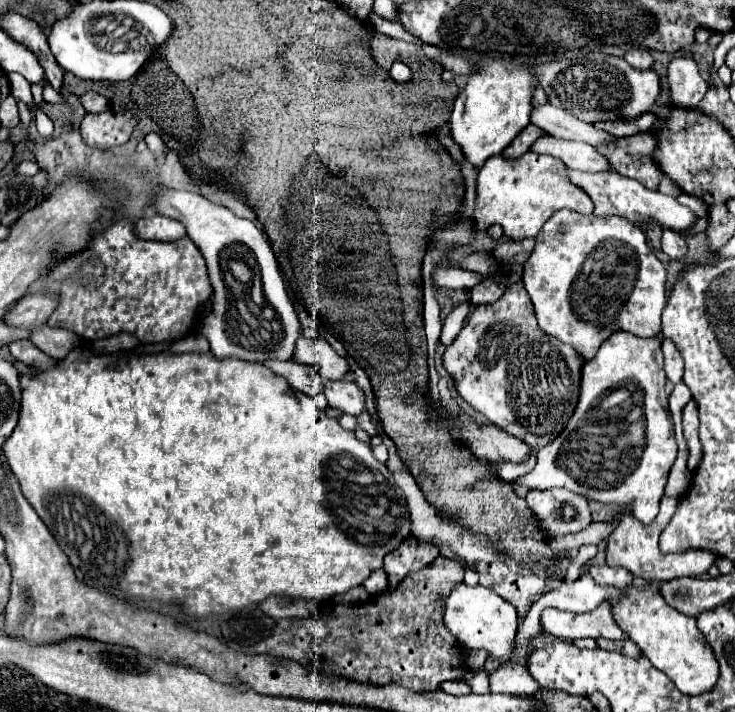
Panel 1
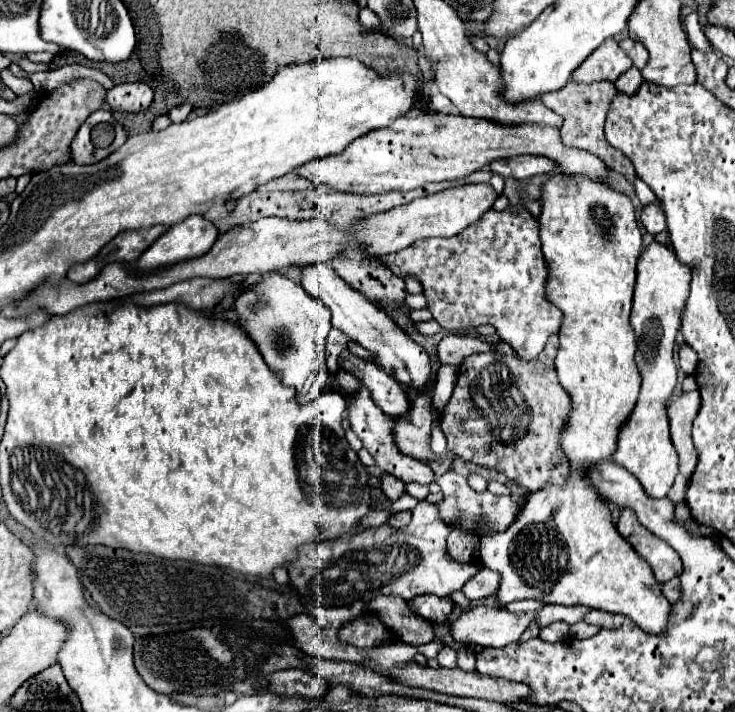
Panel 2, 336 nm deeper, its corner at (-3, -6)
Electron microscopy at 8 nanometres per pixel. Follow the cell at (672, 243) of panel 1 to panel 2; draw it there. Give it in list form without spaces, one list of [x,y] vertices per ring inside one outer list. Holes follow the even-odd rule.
[[[647,204],[641,212],[641,222],[647,228],[647,232],[651,232],[651,234],[659,234],[667,226],[667,220],[665,220],[659,204]]]

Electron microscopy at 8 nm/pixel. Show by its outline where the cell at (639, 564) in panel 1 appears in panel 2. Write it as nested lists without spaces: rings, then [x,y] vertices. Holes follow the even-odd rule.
[[[625,508],[621,512],[621,518],[617,522],[619,532],[633,544],[635,552],[647,560],[647,564],[653,568],[653,574],[657,582],[667,582],[681,572],[681,558],[679,554],[661,538],[651,534],[643,524],[637,520],[635,512],[631,508]]]

